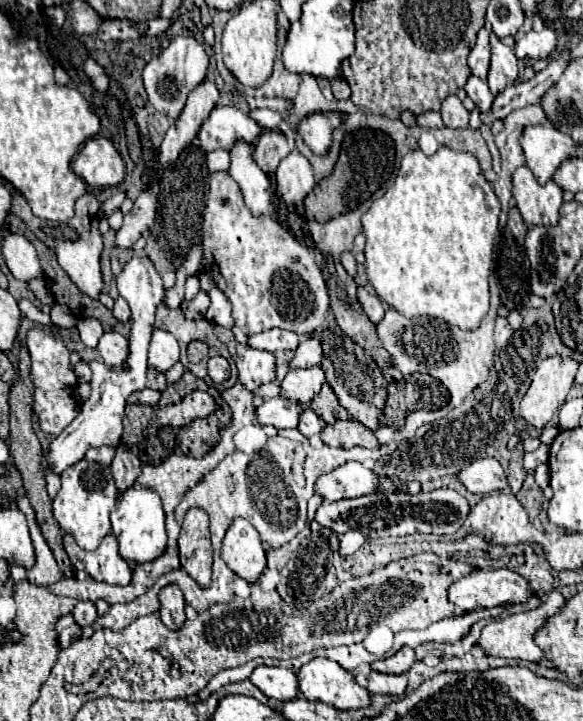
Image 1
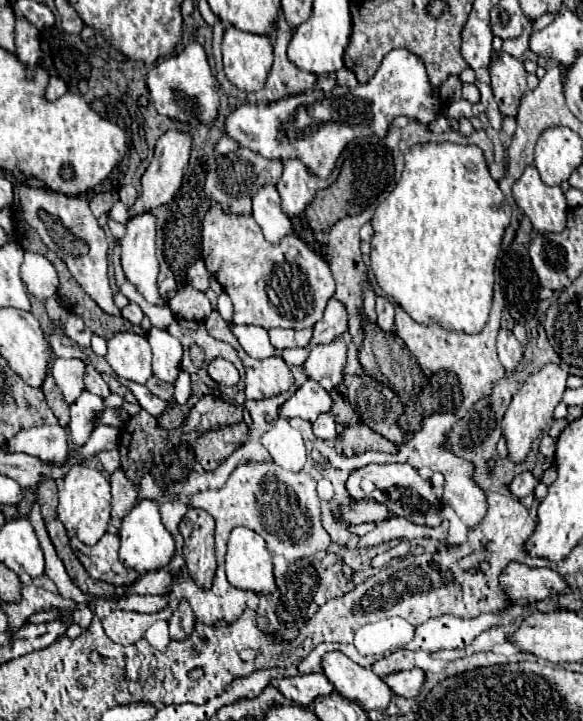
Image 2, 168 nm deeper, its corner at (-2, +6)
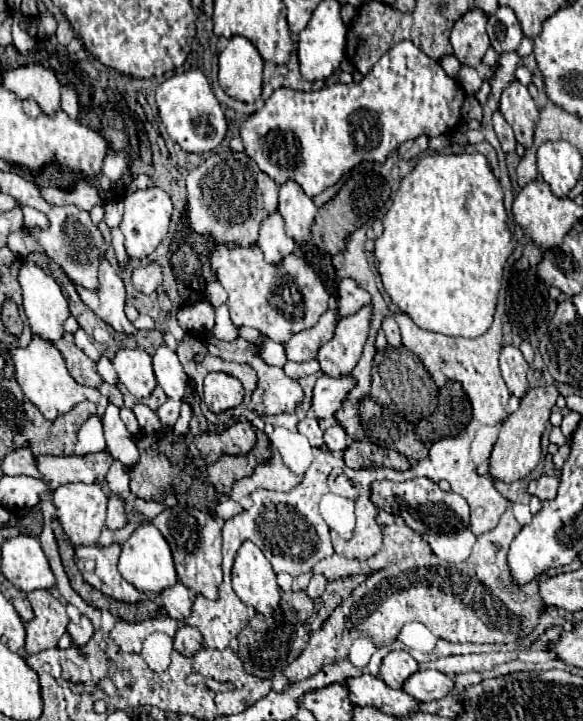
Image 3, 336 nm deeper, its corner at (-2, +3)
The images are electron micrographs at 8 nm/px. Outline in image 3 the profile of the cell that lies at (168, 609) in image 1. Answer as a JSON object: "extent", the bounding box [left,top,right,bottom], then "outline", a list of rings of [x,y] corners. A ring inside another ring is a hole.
{"extent":[173,625,203,655],"outline":[[[181,625],[173,637],[173,645],[179,653],[193,655],[193,653],[197,653],[197,649],[201,649],[203,637],[201,637],[199,629],[195,629],[193,625]]]}

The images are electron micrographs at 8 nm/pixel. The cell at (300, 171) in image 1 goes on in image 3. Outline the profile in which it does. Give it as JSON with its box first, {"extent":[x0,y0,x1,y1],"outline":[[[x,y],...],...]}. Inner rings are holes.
{"extent":[279,181,317,243],"outline":[[[287,181],[279,189],[279,213],[285,221],[285,231],[297,243],[311,237],[311,223],[317,213],[317,207],[311,197],[299,189],[297,181]]]}

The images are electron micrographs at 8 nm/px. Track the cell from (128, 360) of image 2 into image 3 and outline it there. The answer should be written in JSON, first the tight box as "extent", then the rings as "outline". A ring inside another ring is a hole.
{"extent":[113,349,157,399],"outline":[[[119,349],[119,353],[115,353],[113,367],[119,375],[121,385],[125,385],[127,391],[137,399],[151,395],[153,387],[157,385],[151,357],[143,349]]]}

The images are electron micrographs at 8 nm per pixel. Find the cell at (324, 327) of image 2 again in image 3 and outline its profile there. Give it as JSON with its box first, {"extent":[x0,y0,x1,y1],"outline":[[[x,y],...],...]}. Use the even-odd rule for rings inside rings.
{"extent":[335,279,371,319],"outline":[[[353,279],[339,281],[339,297],[337,297],[337,305],[335,305],[339,319],[349,317],[351,313],[357,313],[359,309],[363,309],[363,305],[369,305],[369,301],[371,301],[369,293],[363,291]]]}

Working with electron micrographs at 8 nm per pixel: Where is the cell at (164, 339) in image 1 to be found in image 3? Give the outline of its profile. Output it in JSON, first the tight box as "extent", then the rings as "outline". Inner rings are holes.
{"extent":[153,345,189,399],"outline":[[[161,345],[153,355],[153,369],[155,369],[157,383],[163,387],[167,397],[183,399],[189,377],[183,371],[177,353],[171,351],[167,345]]]}

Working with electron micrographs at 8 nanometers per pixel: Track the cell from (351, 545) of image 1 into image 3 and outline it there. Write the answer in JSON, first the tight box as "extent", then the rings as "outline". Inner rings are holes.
{"extent":[307,573,327,599],"outline":[[[315,573],[313,577],[311,577],[311,585],[307,587],[307,595],[311,597],[311,599],[315,599],[315,597],[319,597],[323,591],[325,591],[325,585],[327,585],[327,581],[325,581],[325,577],[321,575],[321,573]]]}

